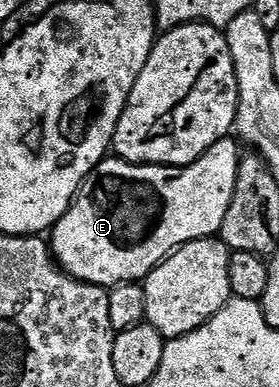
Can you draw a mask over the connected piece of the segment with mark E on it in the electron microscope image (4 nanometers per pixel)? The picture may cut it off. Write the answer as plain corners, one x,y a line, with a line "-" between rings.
231,136
223,137
221,141
214,143
214,147
207,149
198,160
189,165
135,165
119,159
101,161
94,172
81,185
79,193
73,197
72,205
66,211
66,215
62,215
60,222
53,225
50,230
52,256
55,257
57,265
75,281
85,281
91,285
111,287
120,285
124,281
140,283
148,276
151,269
158,267
181,245
197,241
203,237
216,237
222,227
222,219
226,219
226,207
230,207
230,199
234,197
234,179
238,179
238,163
242,156
241,146
235,140
232,142
232,140

